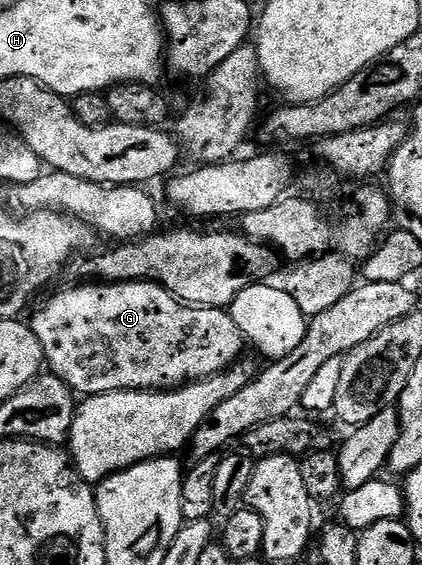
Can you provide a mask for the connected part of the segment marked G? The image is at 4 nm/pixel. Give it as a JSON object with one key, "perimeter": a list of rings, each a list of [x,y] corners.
{"perimeter":[[[143,279],[129,283],[84,281],[72,286],[76,287],[68,287],[42,304],[30,318],[30,326],[34,337],[38,337],[38,345],[42,345],[47,370],[77,396],[115,391],[167,391],[220,375],[241,362],[246,340],[227,310],[182,303],[160,283]]]}

